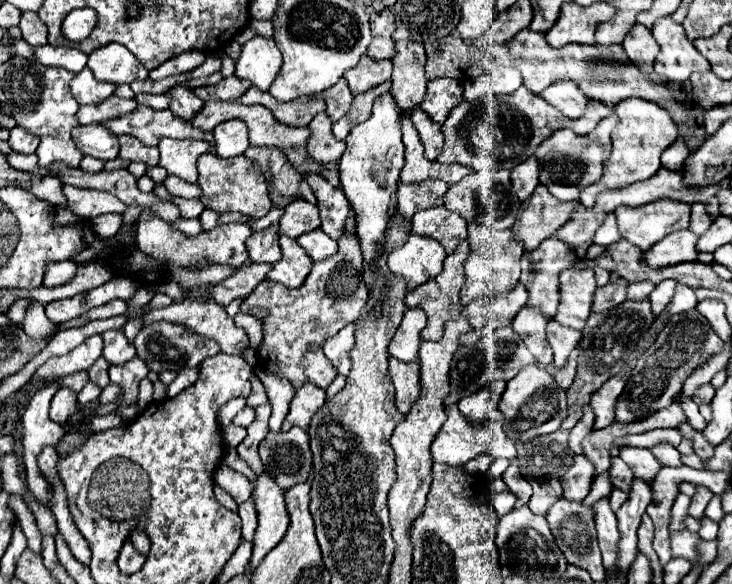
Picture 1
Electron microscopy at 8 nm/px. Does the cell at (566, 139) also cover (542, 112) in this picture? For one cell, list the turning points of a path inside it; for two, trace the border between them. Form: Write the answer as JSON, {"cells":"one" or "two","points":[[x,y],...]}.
{"cells":"two","points":[[535,155],[536,148],[539,148],[539,145],[544,143],[556,130],[570,129],[579,136],[590,134],[600,120],[614,114]]}

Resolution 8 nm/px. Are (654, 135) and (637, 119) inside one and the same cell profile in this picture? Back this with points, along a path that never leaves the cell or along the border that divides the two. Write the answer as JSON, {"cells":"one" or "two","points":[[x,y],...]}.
{"cells":"one","points":[[645,128]]}

